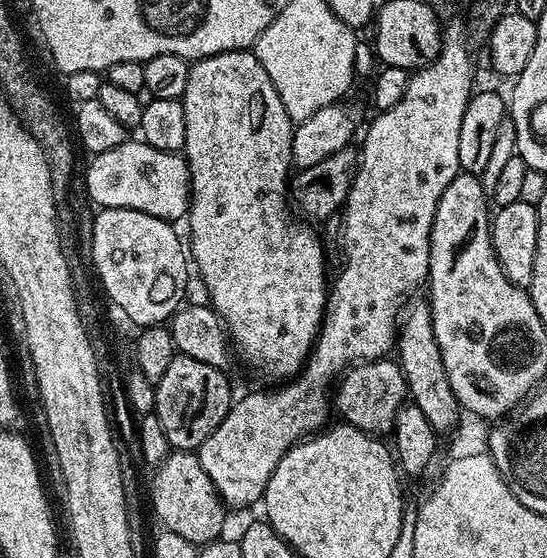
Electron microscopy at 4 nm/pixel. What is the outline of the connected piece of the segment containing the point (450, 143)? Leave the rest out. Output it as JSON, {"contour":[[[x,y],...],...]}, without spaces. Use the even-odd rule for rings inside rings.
{"contour":[[[448,25],[445,30],[443,47],[439,49],[438,56],[428,66],[422,66],[421,69],[411,74],[409,88],[405,88],[405,96],[401,96],[401,101],[398,104],[393,104],[393,108],[380,110],[374,115],[376,118],[372,120],[371,127],[368,128],[367,135],[363,138],[363,146],[361,145],[359,150],[359,166],[355,170],[355,179],[349,188],[349,196],[345,203],[345,209],[341,214],[341,219],[343,218],[343,238],[347,241],[343,246],[343,271],[336,278],[334,275],[333,285],[330,287],[327,300],[327,313],[323,315],[323,329],[309,356],[309,361],[304,363],[304,367],[300,370],[297,377],[290,379],[284,385],[286,386],[284,389],[279,388],[273,392],[257,390],[253,394],[245,395],[244,398],[236,397],[231,403],[225,420],[221,420],[221,424],[217,424],[215,431],[199,446],[197,453],[201,468],[205,468],[209,480],[215,485],[215,491],[228,507],[251,506],[254,502],[256,505],[262,499],[265,488],[269,484],[269,478],[276,470],[277,464],[280,463],[285,452],[304,438],[322,431],[326,427],[326,424],[330,421],[328,419],[329,414],[333,412],[333,400],[330,394],[333,383],[348,368],[354,366],[356,362],[373,362],[379,359],[386,359],[396,349],[401,315],[404,313],[409,300],[416,297],[414,294],[422,286],[424,289],[429,282],[431,273],[429,268],[429,248],[431,247],[433,220],[437,216],[437,204],[441,204],[441,195],[445,192],[445,188],[449,188],[449,184],[453,184],[453,180],[461,172],[459,161],[457,160],[457,143],[459,137],[461,137],[461,116],[465,116],[467,102],[473,93],[471,81],[475,78],[475,66],[471,63],[471,54],[467,51],[467,46],[469,47],[469,42],[465,37],[464,31],[462,34],[457,27]]]}

